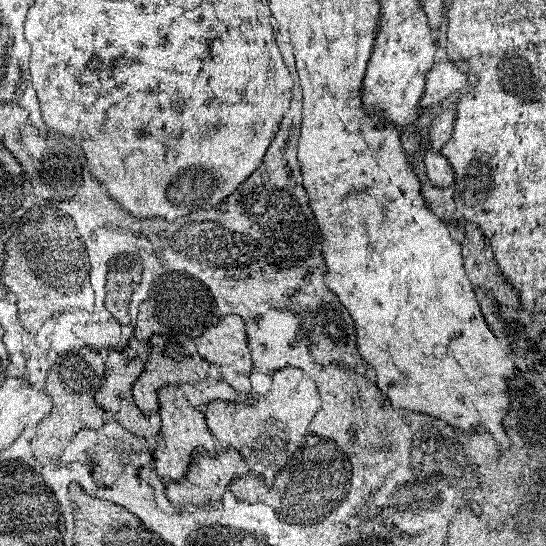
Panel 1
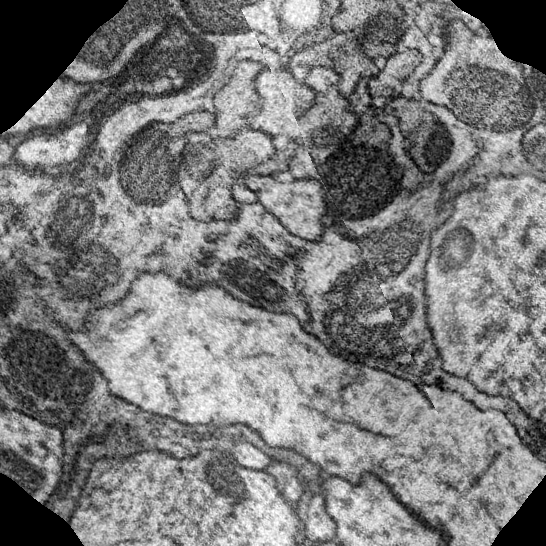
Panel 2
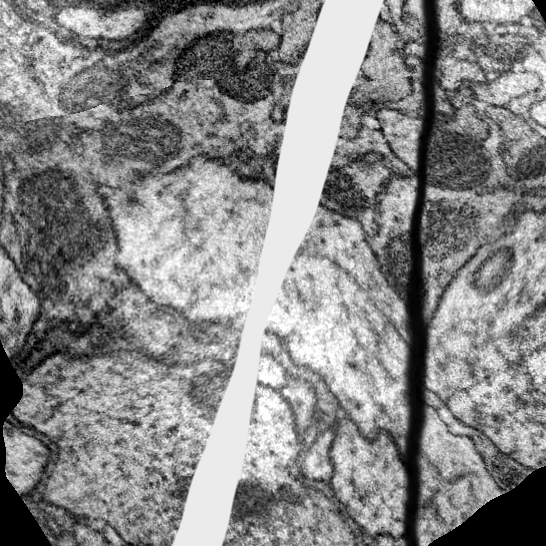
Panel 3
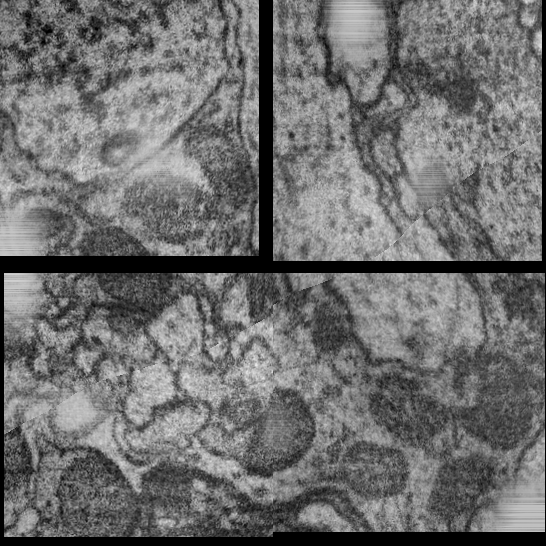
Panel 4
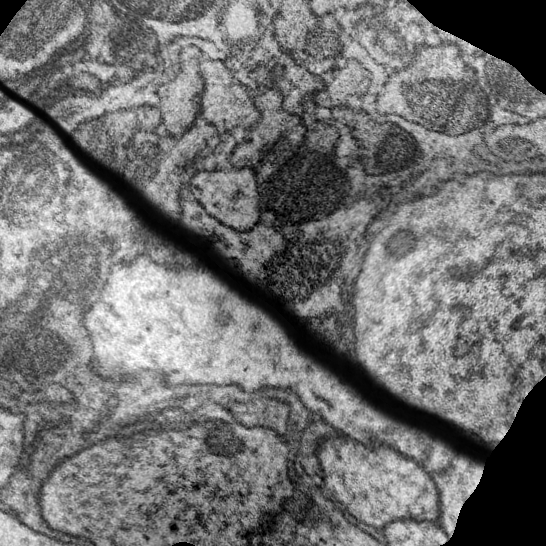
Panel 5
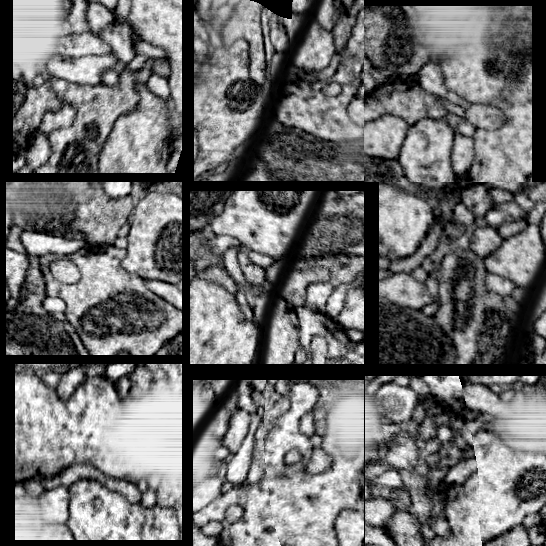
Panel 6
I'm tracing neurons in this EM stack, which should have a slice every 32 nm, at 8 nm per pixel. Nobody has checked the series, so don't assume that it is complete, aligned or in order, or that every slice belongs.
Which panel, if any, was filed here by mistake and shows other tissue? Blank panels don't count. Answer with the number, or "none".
6

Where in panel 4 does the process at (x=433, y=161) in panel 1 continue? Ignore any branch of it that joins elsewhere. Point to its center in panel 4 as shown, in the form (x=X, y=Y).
(x=408, y=198)

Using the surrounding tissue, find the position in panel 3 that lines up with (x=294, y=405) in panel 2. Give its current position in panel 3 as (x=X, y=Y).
(x=331, y=319)

